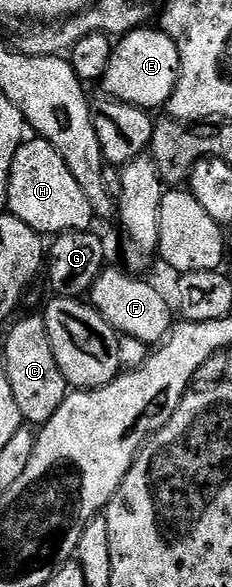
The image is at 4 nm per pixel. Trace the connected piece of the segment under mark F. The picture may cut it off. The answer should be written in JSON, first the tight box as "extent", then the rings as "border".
{"extent":[89,265,173,344],"border":[[[108,265],[97,276],[89,295],[90,305],[94,306],[105,321],[122,336],[133,336],[148,344],[158,344],[171,333],[173,306],[155,286],[138,282],[126,269]]]}

